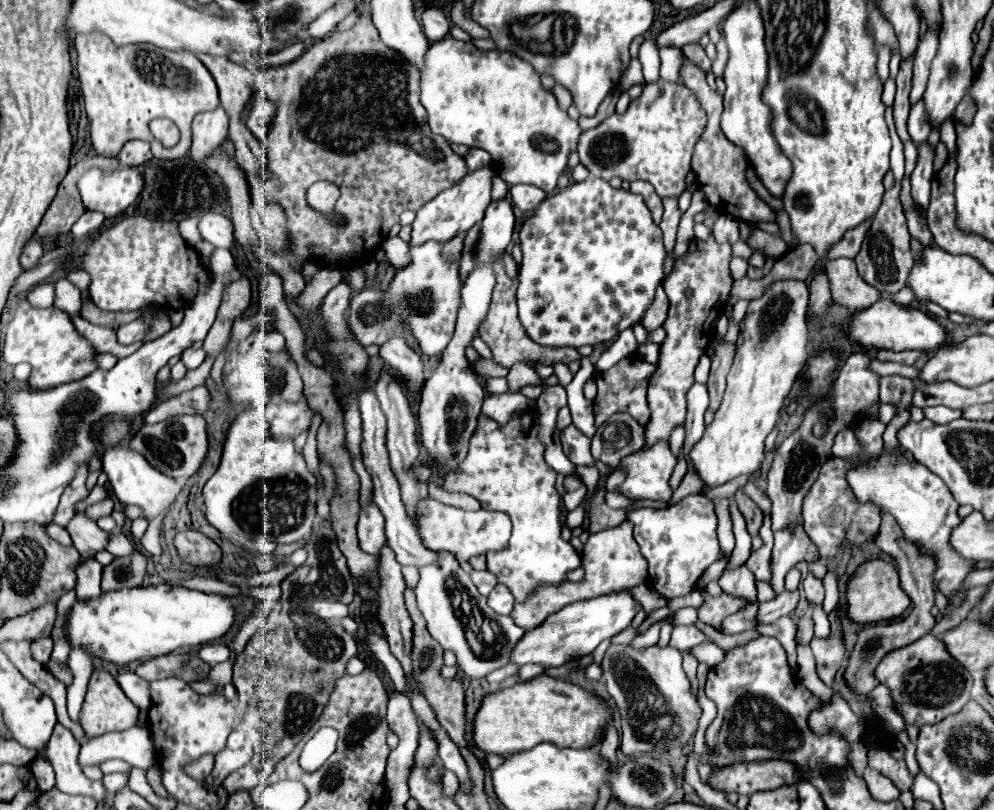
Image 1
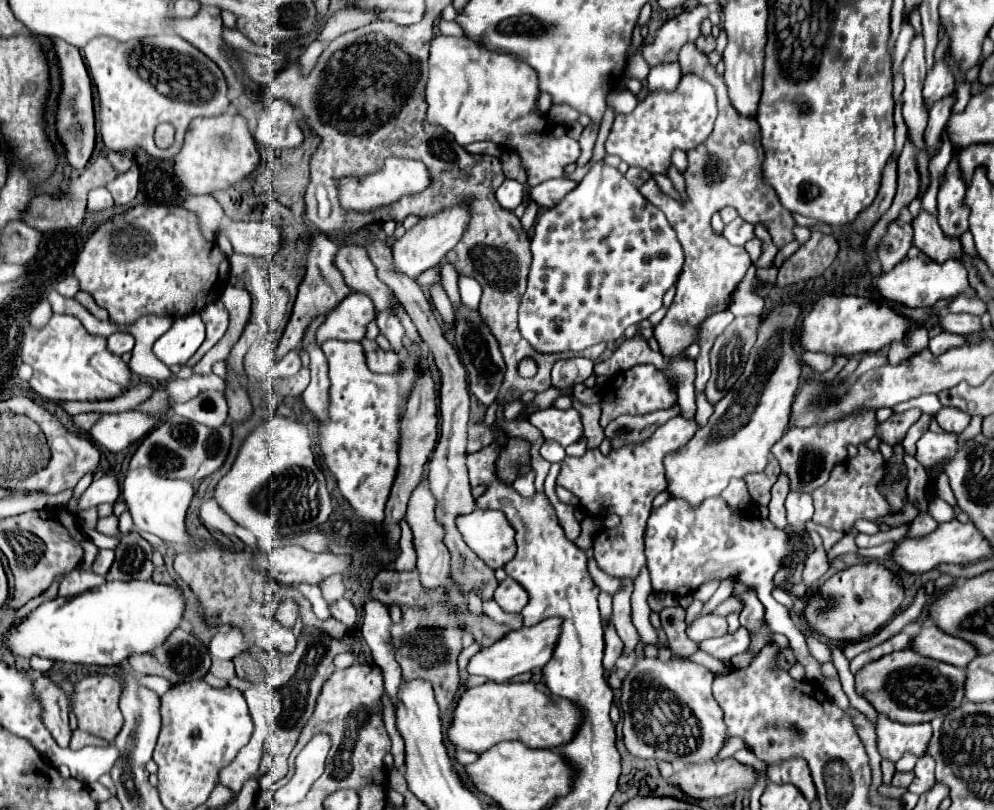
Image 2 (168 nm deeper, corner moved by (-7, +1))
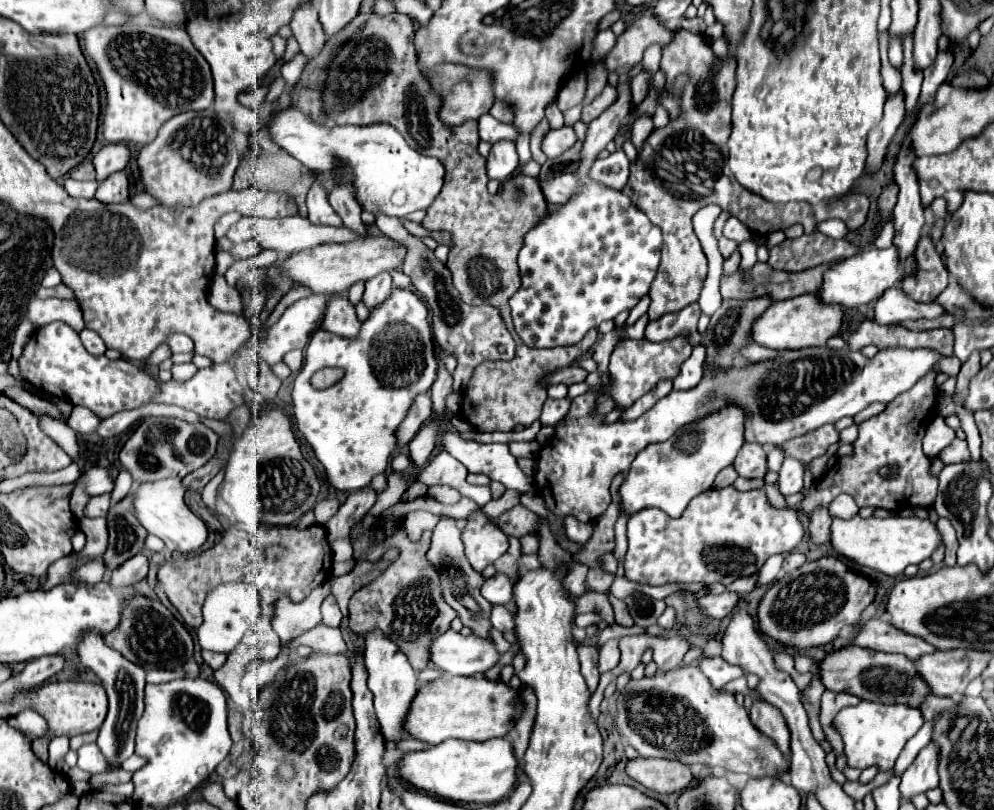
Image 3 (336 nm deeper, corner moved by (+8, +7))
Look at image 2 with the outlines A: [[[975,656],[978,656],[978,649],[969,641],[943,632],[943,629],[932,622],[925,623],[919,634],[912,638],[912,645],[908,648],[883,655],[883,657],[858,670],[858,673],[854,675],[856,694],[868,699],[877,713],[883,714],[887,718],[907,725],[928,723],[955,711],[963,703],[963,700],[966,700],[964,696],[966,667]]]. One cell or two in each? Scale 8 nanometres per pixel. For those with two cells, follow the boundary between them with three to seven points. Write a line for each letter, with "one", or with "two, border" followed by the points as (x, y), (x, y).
A: two, border (909, 646), (920, 655), (943, 660), (965, 669)

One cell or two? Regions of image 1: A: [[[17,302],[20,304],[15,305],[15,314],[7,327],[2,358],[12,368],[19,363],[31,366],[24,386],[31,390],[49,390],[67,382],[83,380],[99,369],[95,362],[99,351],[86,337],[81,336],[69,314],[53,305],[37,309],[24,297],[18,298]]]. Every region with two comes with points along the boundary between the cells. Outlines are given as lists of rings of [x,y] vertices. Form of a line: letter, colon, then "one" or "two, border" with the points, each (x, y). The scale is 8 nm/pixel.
A: one

